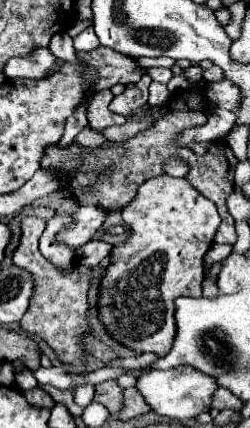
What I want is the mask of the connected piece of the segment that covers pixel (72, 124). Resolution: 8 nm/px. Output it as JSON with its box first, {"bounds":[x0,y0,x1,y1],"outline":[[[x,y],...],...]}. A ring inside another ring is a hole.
{"bounds":[58,98,90,148],"outline":[[[90,98],[86,100],[86,104],[82,104],[82,106],[78,106],[76,108],[76,112],[66,120],[66,130],[64,130],[64,136],[62,136],[62,140],[60,140],[60,144],[58,144],[58,148],[66,148],[72,140],[74,140],[74,136],[82,130],[82,128],[86,128],[88,126],[88,120],[86,120],[86,106],[88,106],[88,102],[90,102]]]}

